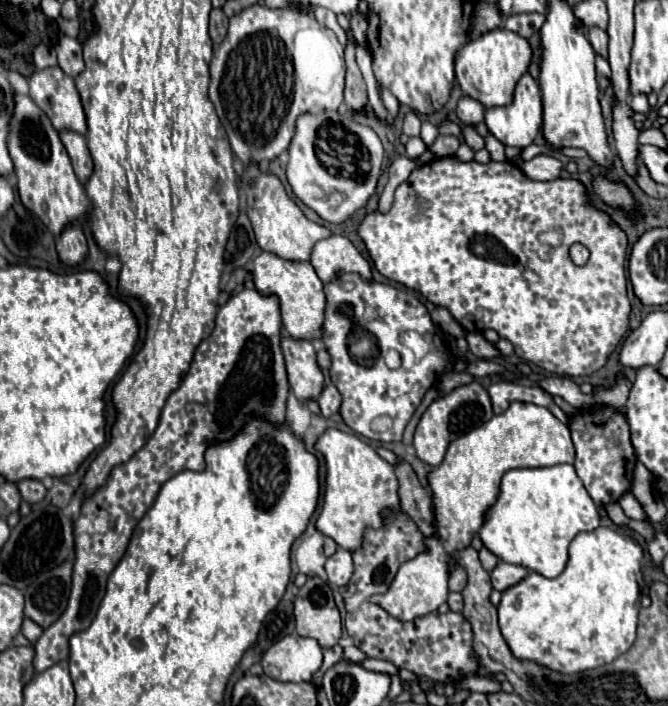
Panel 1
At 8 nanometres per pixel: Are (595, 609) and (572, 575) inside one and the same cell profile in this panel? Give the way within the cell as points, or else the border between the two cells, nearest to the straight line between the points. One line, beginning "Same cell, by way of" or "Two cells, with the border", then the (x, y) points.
Same cell, by way of (583, 592)

